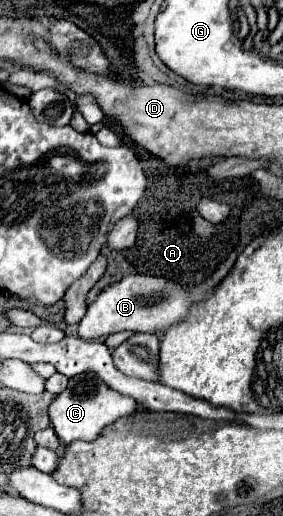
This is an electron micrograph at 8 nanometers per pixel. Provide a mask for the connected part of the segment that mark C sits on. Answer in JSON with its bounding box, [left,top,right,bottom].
[49,373,135,445]

